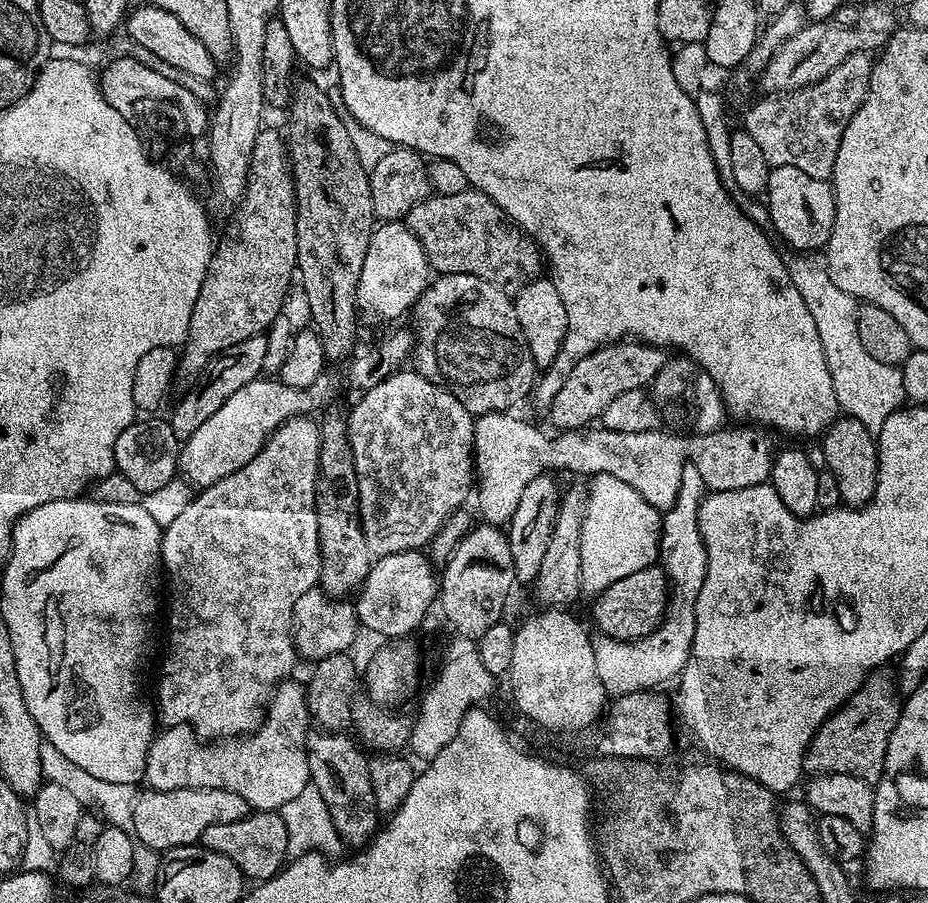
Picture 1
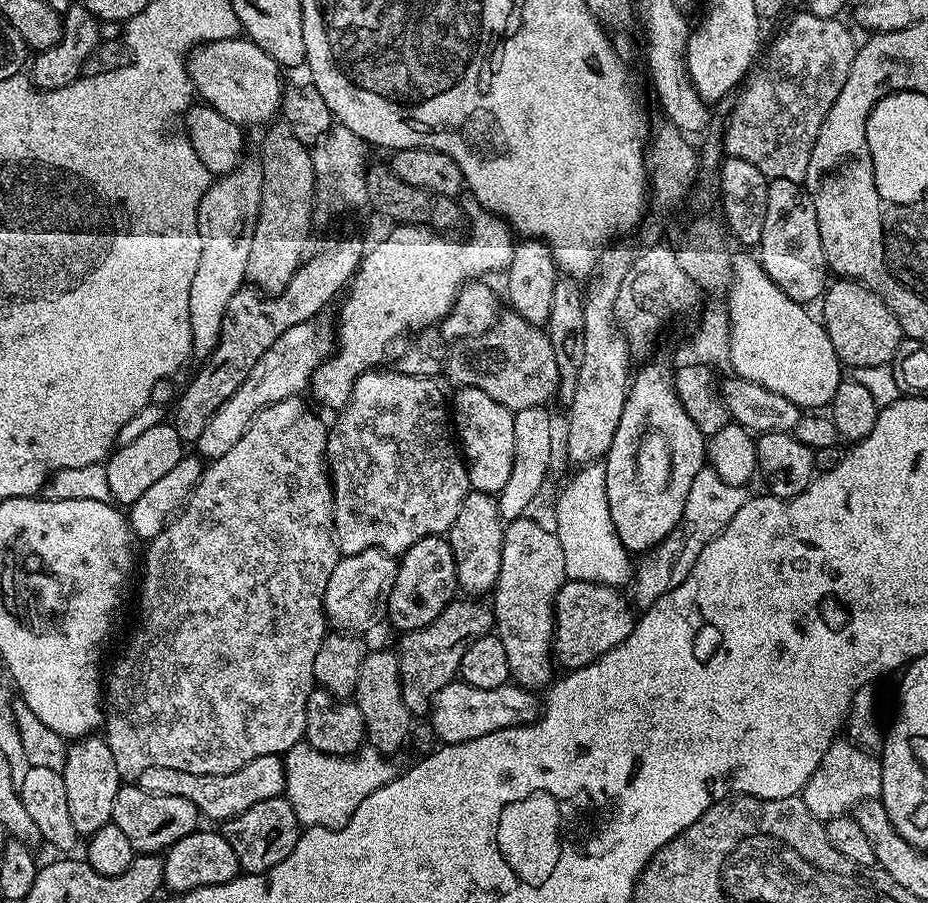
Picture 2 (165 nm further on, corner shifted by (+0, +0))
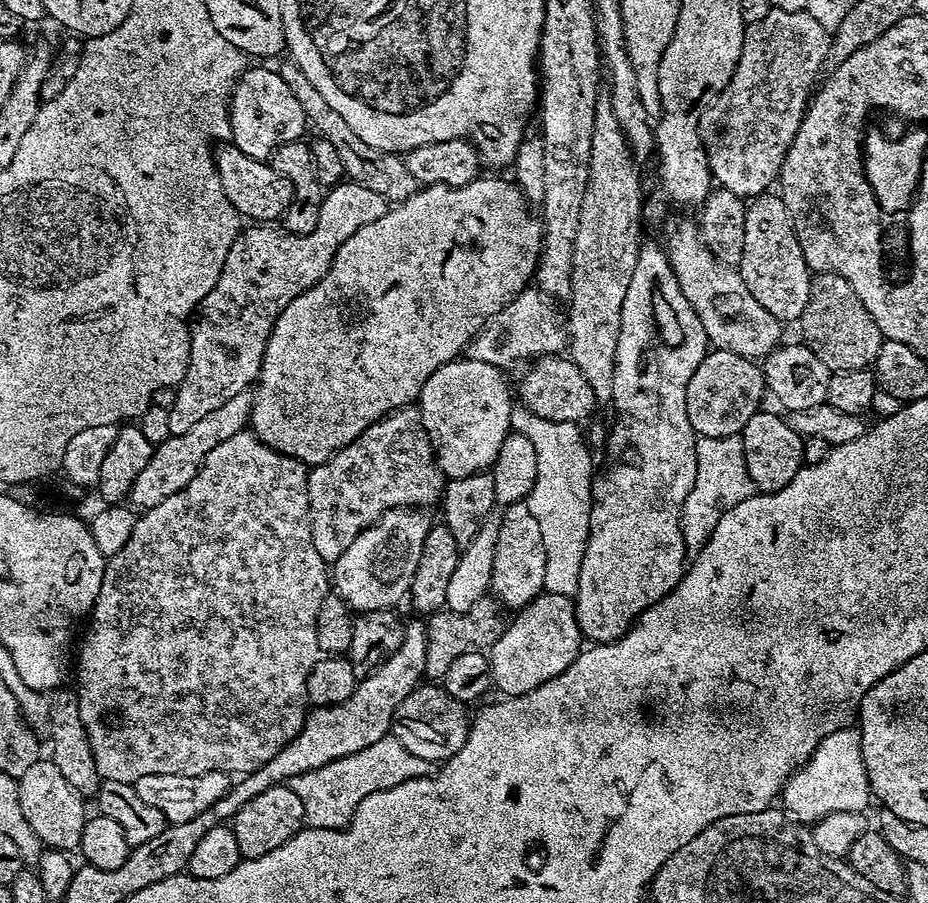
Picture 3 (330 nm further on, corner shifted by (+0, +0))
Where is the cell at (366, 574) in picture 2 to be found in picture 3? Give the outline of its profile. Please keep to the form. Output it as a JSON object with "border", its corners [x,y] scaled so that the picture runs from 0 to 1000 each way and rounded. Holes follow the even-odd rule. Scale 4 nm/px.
{"border":[[[444,560],[423,564],[411,576],[400,580],[381,600],[377,600],[377,605],[373,605],[373,609],[357,626],[356,642],[360,648],[361,659],[372,664],[380,679],[389,680],[399,677],[426,674],[428,672],[426,669],[434,660],[436,663],[443,657],[446,636],[450,631],[450,622],[455,618],[455,609],[463,584],[463,577],[453,567],[456,566]]]}

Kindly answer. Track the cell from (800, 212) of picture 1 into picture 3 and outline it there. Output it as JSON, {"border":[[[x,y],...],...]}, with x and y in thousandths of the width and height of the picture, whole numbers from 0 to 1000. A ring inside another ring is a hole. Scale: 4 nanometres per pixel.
{"border":[[[824,215],[814,218],[806,230],[800,300],[802,310],[810,318],[810,324],[842,357],[861,355],[869,343],[875,324],[876,298],[866,279],[856,236],[844,216]]]}

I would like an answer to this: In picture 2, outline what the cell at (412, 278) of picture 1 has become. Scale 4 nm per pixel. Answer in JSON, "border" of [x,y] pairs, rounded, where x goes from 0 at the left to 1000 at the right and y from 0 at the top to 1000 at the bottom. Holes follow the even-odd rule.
{"border":[[[345,348],[335,354],[321,357],[321,361],[313,361],[313,365],[300,373],[295,383],[291,383],[291,388],[287,388],[287,392],[274,401],[274,410],[269,410],[265,423],[252,432],[247,443],[239,445],[226,467],[222,467],[222,476],[218,476],[216,484],[209,488],[209,496],[217,506],[224,505],[225,511],[234,509],[244,503],[244,498],[248,498],[248,494],[252,494],[252,489],[256,489],[256,485],[261,485],[261,481],[265,481],[272,465],[283,452],[327,435],[327,430],[329,433],[333,429],[345,402],[360,389],[360,359],[350,350]]]}

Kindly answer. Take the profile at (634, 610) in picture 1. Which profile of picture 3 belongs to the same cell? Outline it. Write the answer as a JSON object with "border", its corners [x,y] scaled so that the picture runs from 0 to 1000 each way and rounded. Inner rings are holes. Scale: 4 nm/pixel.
{"border":[[[587,653],[553,682],[556,683],[528,719],[530,752],[544,772],[561,771],[584,760],[584,755],[593,755],[593,751],[606,746],[627,720],[625,683],[617,661]]]}

